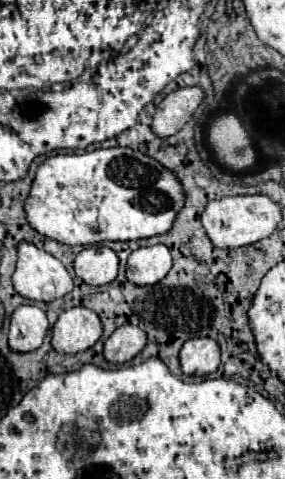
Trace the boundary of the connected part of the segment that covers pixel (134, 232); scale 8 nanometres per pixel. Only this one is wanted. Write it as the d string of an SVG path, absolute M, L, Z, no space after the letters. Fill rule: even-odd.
M112 147L48 157L36 171L24 209L38 233L64 245L86 245L168 233L184 203L186 191L170 169L140 151Z

